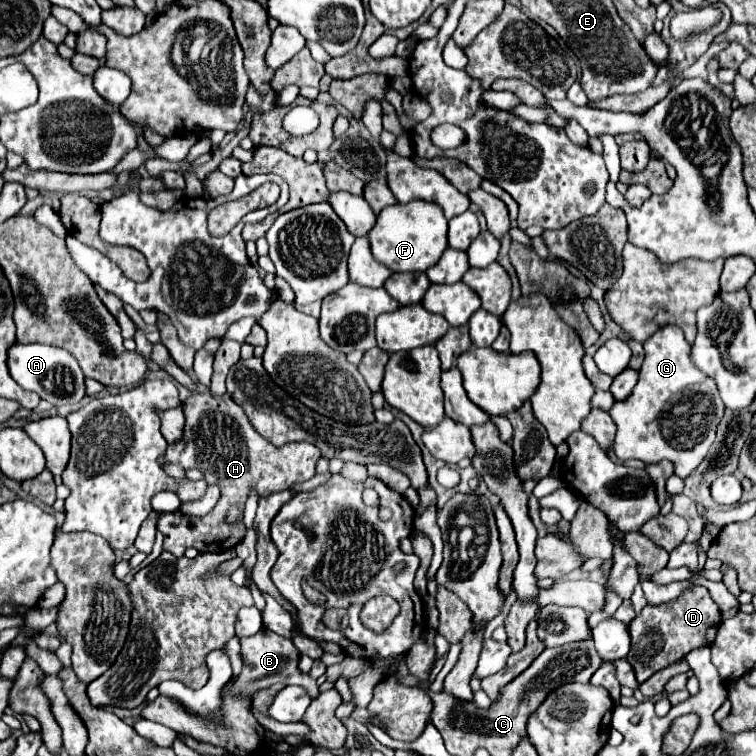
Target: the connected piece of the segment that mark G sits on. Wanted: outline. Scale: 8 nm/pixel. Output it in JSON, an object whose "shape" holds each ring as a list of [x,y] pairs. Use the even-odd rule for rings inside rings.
{"shape":[[[661,327],[653,337],[649,337],[643,343],[643,347],[645,359],[633,393],[625,401],[617,401],[609,411],[613,421],[617,423],[615,455],[621,461],[639,459],[643,463],[659,463],[667,459],[675,465],[675,474],[685,479],[705,459],[709,447],[713,445],[715,431],[723,417],[725,405],[719,397],[715,381],[707,377],[703,371],[699,371],[695,363],[689,361],[691,349],[679,327]],[[695,399],[699,399],[701,405],[695,405]],[[675,401],[677,419],[657,419],[663,411],[671,415]]]}

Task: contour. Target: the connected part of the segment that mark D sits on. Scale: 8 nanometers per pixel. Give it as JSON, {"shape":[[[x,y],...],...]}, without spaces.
{"shape":[[[701,585],[687,587],[687,591],[683,591],[683,595],[679,595],[679,599],[673,603],[661,603],[659,607],[645,605],[643,611],[629,623],[631,651],[627,655],[627,661],[633,665],[637,681],[643,683],[653,673],[681,661],[689,651],[701,645],[709,645],[715,639],[719,621],[719,607],[711,599],[707,587]]]}

